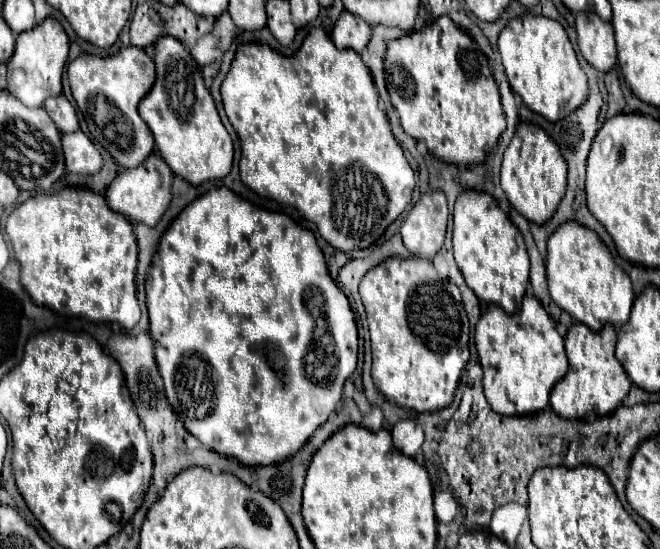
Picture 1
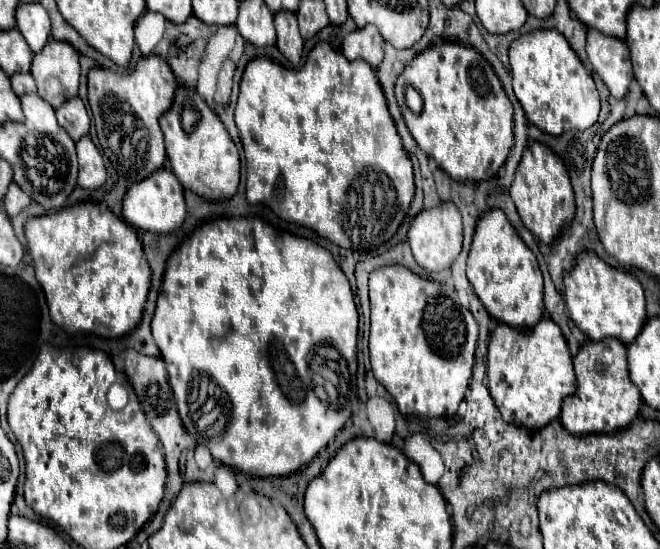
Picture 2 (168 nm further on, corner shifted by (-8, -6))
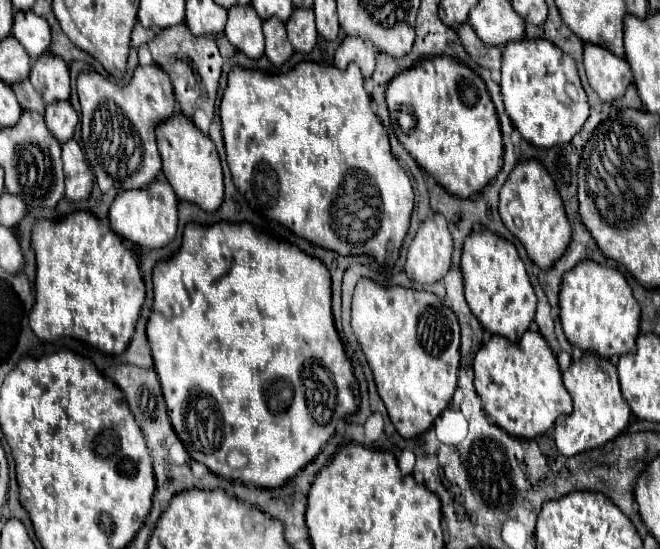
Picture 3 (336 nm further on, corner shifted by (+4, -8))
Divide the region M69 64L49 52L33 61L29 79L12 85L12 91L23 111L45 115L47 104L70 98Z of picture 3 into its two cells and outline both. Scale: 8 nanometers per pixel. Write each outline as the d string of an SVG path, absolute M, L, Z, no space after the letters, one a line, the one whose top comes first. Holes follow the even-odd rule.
M49 52L33 61L29 81L46 104L68 101L70 98L69 64Z
M29 79L23 80L23 82L18 84L13 84L12 91L14 91L14 95L16 95L23 111L34 111L40 115L45 115L47 104L40 93L35 91Z

